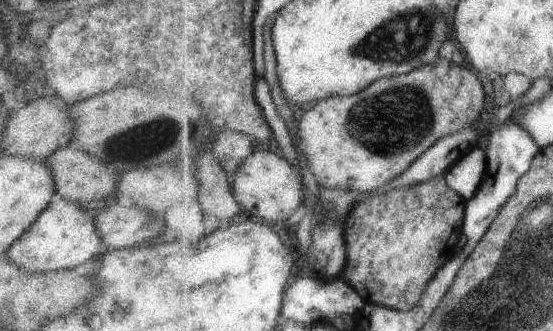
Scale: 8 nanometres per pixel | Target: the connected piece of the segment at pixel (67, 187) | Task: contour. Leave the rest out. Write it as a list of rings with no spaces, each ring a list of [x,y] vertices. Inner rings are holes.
[[[73,144],[54,150],[45,158],[44,164],[52,172],[55,192],[72,202],[80,204],[95,200],[101,204],[102,198],[106,198],[110,192],[116,192],[118,174],[113,173],[104,162],[98,162],[94,156],[88,156]]]

